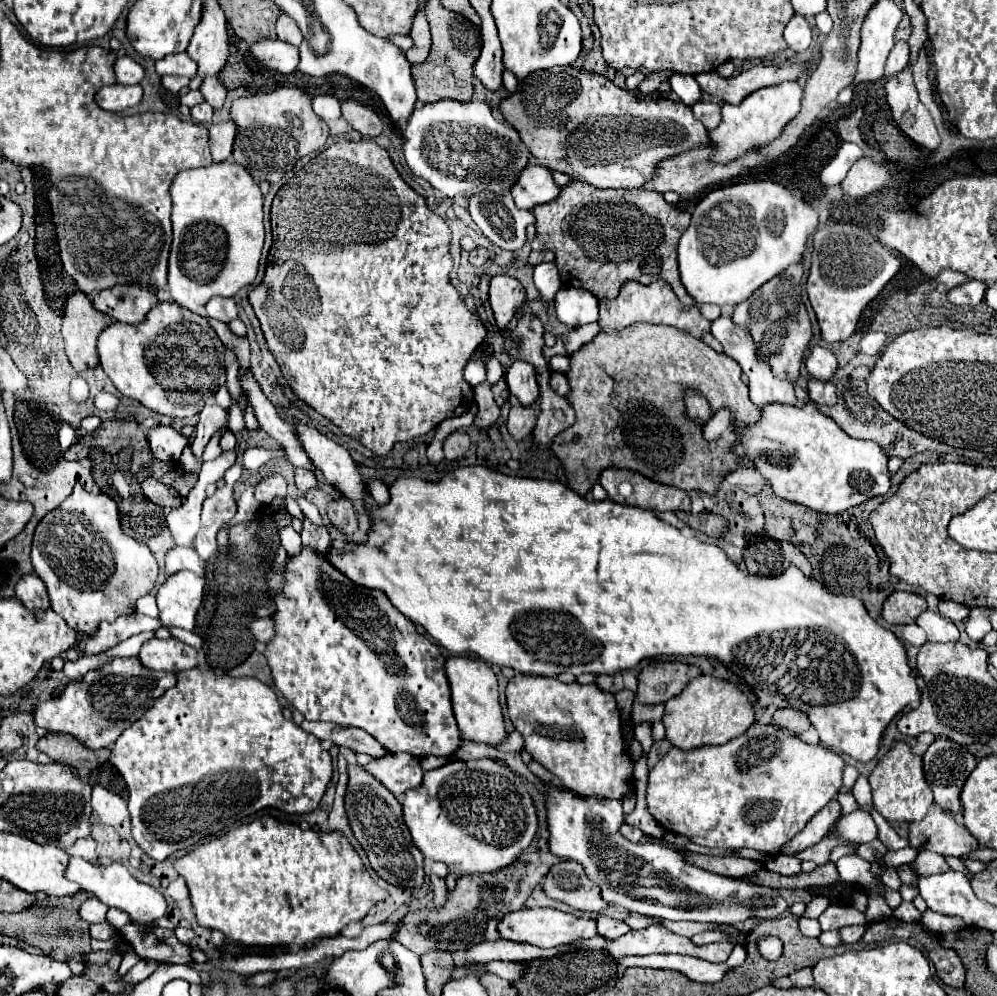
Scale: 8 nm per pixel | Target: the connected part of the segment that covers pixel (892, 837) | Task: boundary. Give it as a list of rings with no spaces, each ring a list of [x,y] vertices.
[[[872,810],[871,815],[879,829],[878,839],[888,848],[888,850],[900,850],[908,847],[907,839],[901,838],[895,829],[876,810]]]

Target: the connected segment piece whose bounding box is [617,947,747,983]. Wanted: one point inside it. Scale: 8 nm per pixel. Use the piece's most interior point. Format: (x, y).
(695, 969)

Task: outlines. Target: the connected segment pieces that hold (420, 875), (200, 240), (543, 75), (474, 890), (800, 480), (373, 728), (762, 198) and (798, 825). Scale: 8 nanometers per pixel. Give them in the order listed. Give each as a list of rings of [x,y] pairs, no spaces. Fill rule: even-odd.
[[[347,765],[347,771],[349,783],[345,793],[345,811],[351,831],[359,839],[363,851],[367,853],[371,867],[387,883],[401,887],[421,887],[425,883],[423,855],[421,851],[417,851],[409,835],[409,829],[405,827],[399,799],[385,785],[381,785],[381,781],[373,779],[373,775],[365,771],[365,767]]]
[[[227,159],[223,163],[213,163],[203,169],[181,171],[171,185],[171,197],[173,245],[167,273],[167,287],[171,299],[191,311],[201,311],[211,297],[233,297],[239,289],[251,285],[257,277],[259,259],[265,243],[263,195],[253,177],[241,165],[233,163],[233,159]]]
[[[575,67],[535,71],[527,79],[519,81],[515,95],[503,99],[501,113],[517,129],[535,163],[553,171],[563,171],[573,181],[589,183],[597,189],[641,188],[645,181],[651,181],[655,177],[657,163],[661,163],[663,159],[709,145],[709,133],[693,117],[691,107],[675,103],[671,99],[657,101],[655,97],[629,93],[613,85],[613,81],[603,75]]]
[[[535,851],[535,853],[523,853],[513,867],[491,873],[491,875],[469,875],[457,881],[455,891],[449,893],[447,903],[439,911],[423,909],[409,913],[403,923],[399,925],[399,931],[395,933],[395,939],[411,949],[417,955],[425,955],[431,951],[467,951],[471,945],[483,943],[483,941],[497,941],[501,939],[497,931],[497,923],[507,915],[509,911],[517,911],[525,905],[527,897],[535,889],[537,883],[541,883],[541,877],[549,873],[549,869],[555,863],[561,863],[563,859],[557,859],[551,851]]]
[[[813,403],[803,407],[795,405],[767,405],[761,423],[745,427],[741,439],[745,459],[753,459],[755,469],[771,483],[773,491],[793,503],[805,505],[817,513],[843,513],[863,501],[885,495],[891,487],[891,473],[887,469],[889,457],[873,441],[859,441],[849,437],[831,417],[819,413]]]
[[[303,547],[301,553],[297,553],[295,557],[287,557],[285,563],[285,585],[281,587],[281,593],[275,595],[275,629],[277,635],[269,641],[265,657],[269,661],[269,667],[273,671],[273,679],[277,689],[283,693],[283,697],[295,707],[299,709],[305,719],[309,721],[331,721],[331,723],[339,723],[339,725],[351,725],[351,727],[361,727],[365,729],[369,735],[373,735],[389,753],[409,753],[415,757],[427,757],[427,755],[435,755],[435,757],[451,757],[459,745],[459,727],[455,723],[453,717],[453,709],[451,709],[451,693],[449,693],[449,681],[445,675],[445,657],[441,655],[439,647],[435,643],[431,643],[425,635],[417,633],[415,625],[401,615],[401,611],[397,611],[391,601],[385,597],[385,593],[381,591],[373,591],[361,585],[351,583],[341,571],[337,571],[323,555],[315,553],[309,547]]]
[[[747,181],[737,185],[725,185],[711,191],[695,207],[689,229],[679,239],[679,271],[687,293],[697,303],[713,305],[739,305],[747,301],[763,283],[781,275],[785,267],[799,263],[803,259],[807,239],[815,233],[819,225],[819,215],[815,209],[797,199],[787,187],[773,181]]]
[[[753,725],[743,735],[725,745],[707,745],[701,749],[671,749],[653,771],[649,771],[647,807],[665,831],[683,833],[693,843],[719,849],[757,849],[767,855],[779,855],[807,821],[821,811],[841,787],[845,761],[827,747],[807,745],[797,735],[773,725]]]

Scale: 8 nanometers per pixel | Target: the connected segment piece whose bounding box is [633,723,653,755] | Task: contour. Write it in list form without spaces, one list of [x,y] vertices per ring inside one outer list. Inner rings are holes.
[[[643,723],[643,725],[637,725],[635,729],[633,729],[633,733],[635,733],[635,739],[641,743],[641,747],[643,747],[643,755],[647,755],[649,753],[649,749],[651,749],[651,745],[653,745],[653,741],[651,741],[651,727],[647,725],[647,723]]]

